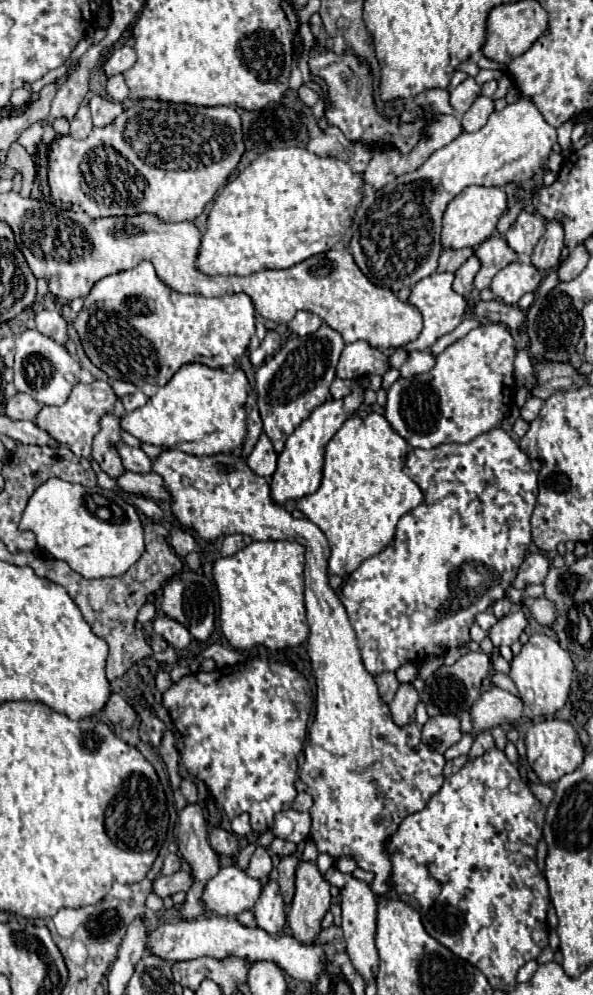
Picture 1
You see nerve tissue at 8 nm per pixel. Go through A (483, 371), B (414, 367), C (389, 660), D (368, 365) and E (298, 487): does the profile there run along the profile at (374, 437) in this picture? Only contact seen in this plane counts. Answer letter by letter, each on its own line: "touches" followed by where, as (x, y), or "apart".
A: touches (396, 431)
B: apart
C: touches (399, 518)
D: apart
E: touches (323, 457)

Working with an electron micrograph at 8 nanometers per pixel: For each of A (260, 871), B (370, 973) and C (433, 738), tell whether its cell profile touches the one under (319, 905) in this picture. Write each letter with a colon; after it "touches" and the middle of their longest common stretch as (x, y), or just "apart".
A: apart
B: touches (327, 880)
C: apart

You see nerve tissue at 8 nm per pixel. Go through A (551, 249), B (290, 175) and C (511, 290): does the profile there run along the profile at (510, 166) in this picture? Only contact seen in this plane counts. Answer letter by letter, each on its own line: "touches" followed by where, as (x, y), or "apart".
A: apart
B: touches (355, 211)
C: apart

